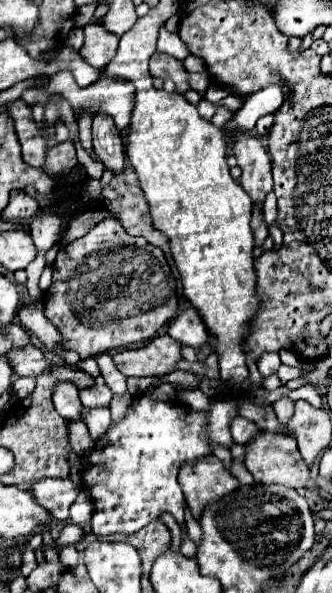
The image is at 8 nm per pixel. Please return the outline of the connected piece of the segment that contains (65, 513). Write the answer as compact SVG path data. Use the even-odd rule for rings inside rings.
M41 479L31 487L33 499L49 511L55 519L63 521L69 517L69 507L79 495L79 485L75 481L67 479Z

